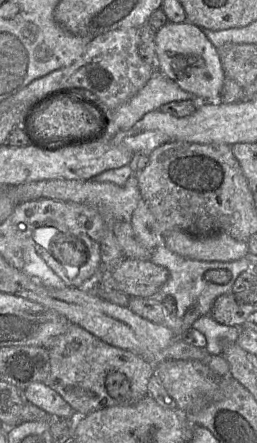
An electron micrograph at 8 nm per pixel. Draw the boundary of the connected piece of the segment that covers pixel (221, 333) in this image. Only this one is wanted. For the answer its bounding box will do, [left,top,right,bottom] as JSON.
[192,313,241,355]

